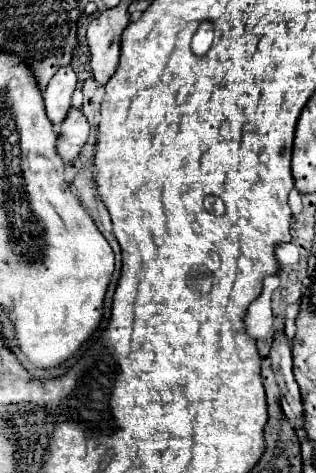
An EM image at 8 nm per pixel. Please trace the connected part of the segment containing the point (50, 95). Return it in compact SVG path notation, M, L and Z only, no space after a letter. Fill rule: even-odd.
M62 67L48 83L44 95L44 105L48 119L52 121L54 127L58 127L68 111L70 111L70 97L76 89L76 73L70 67Z

